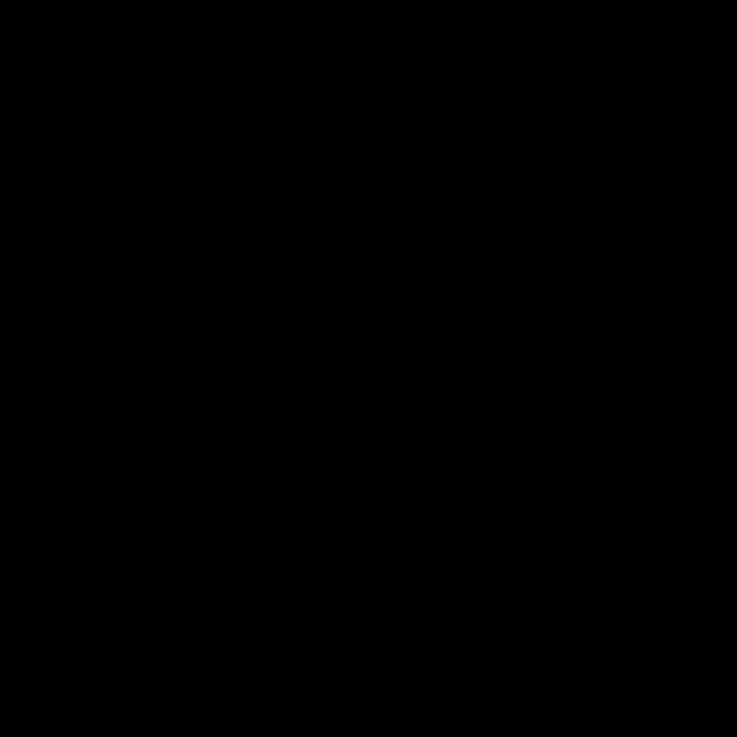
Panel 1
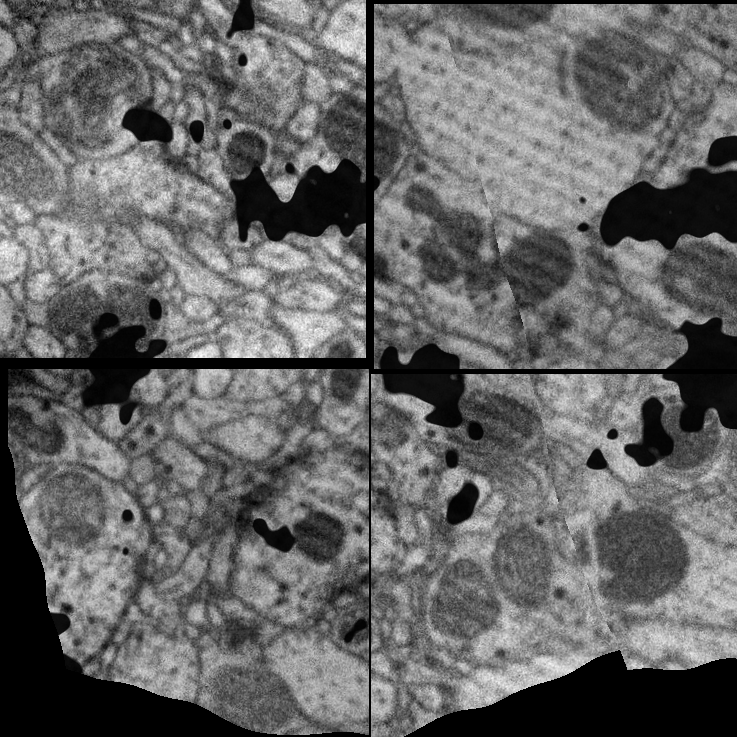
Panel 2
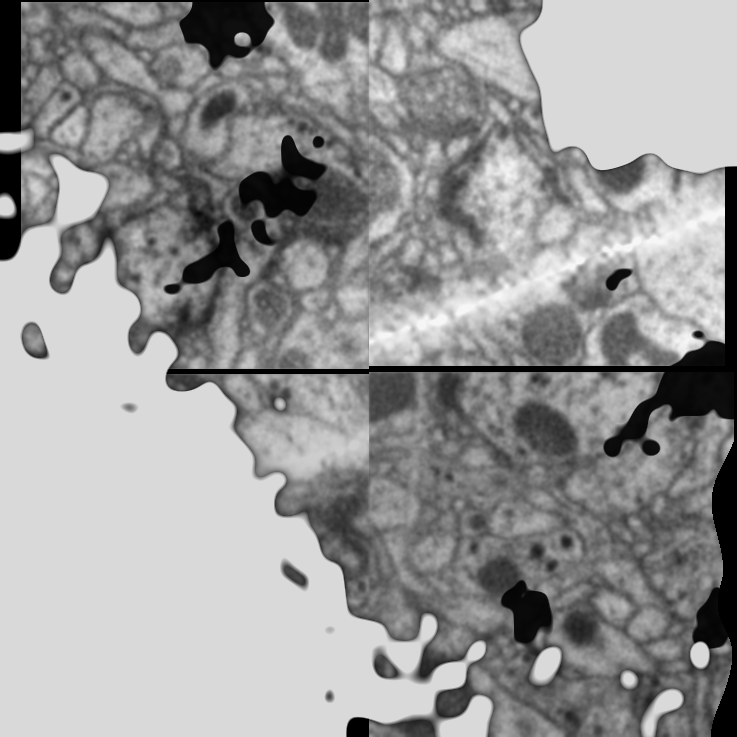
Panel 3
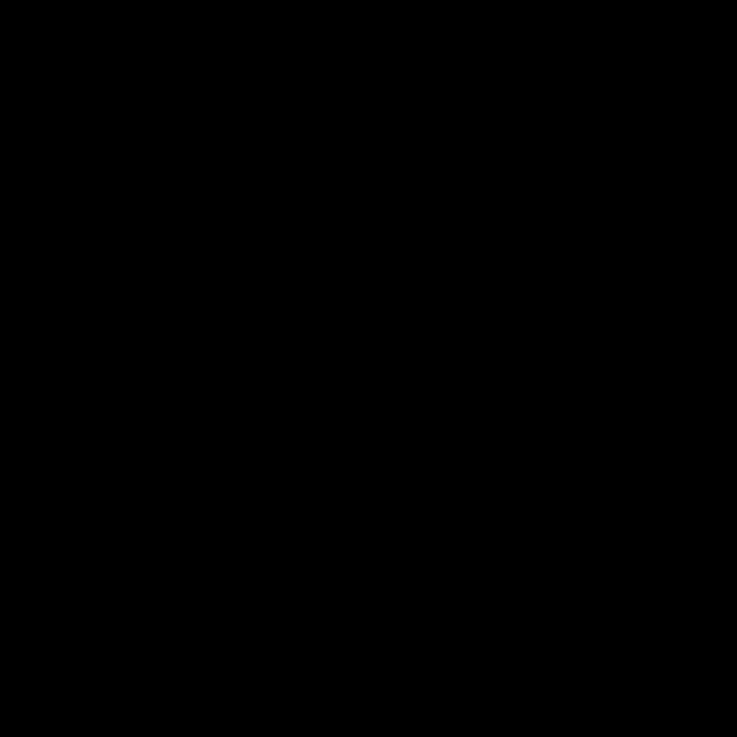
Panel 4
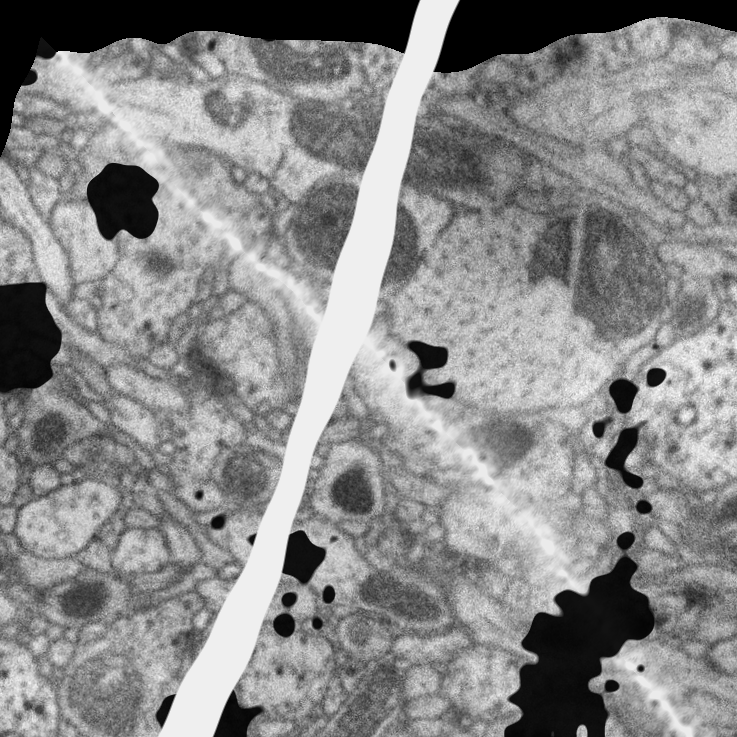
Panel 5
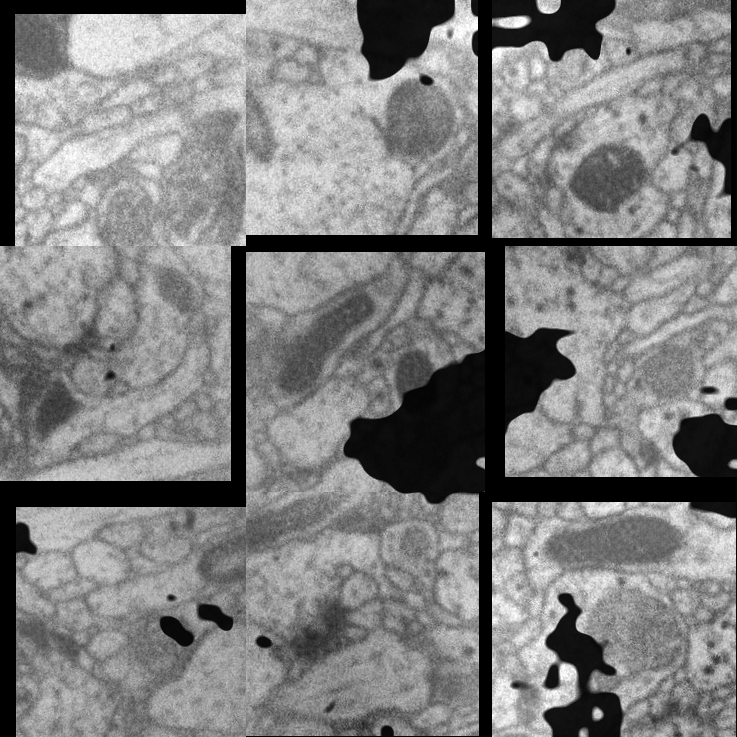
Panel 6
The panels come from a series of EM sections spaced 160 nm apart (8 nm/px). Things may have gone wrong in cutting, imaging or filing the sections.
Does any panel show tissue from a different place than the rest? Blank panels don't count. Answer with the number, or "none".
none

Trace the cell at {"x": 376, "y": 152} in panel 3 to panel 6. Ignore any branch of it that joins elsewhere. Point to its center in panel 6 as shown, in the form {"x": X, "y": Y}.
{"x": 674, "y": 174}

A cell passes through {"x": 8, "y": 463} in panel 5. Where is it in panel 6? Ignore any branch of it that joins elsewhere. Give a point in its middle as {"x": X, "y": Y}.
{"x": 675, "y": 540}

